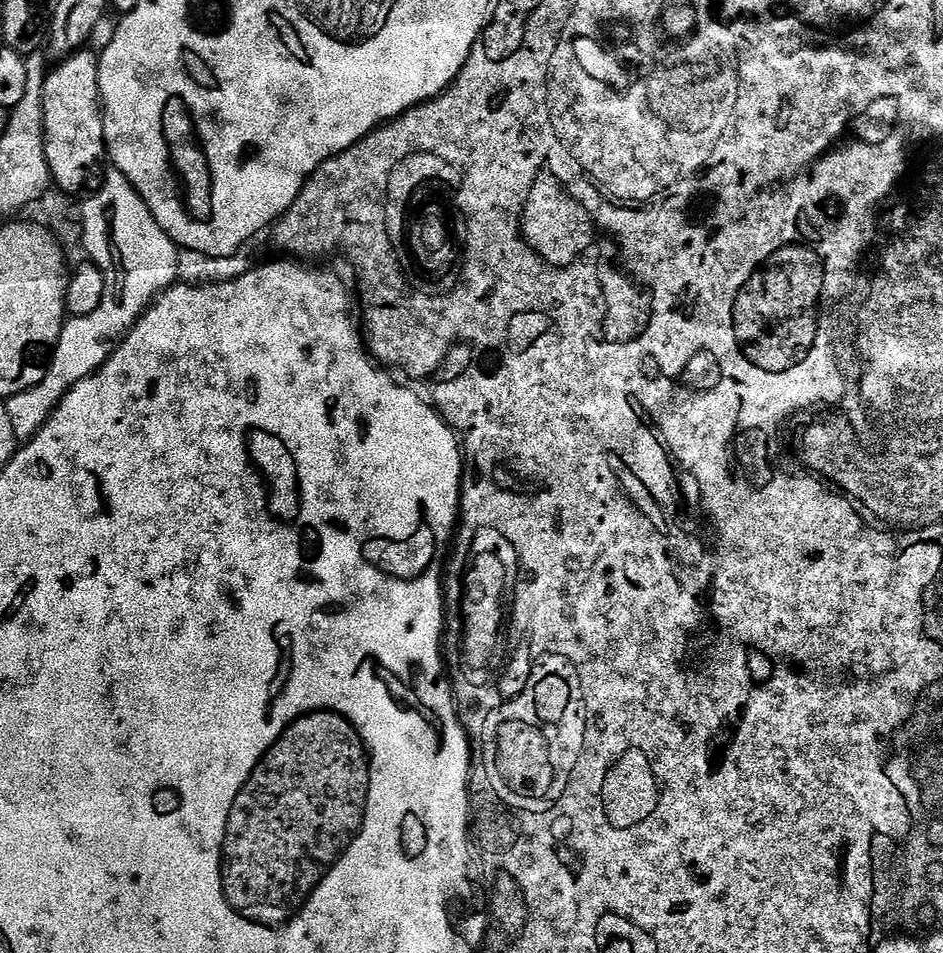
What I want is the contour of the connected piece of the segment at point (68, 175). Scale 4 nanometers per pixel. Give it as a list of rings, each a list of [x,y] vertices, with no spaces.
[[[75,52],[59,61],[45,78],[44,142],[51,183],[60,192],[75,194],[88,180],[88,171],[106,156],[104,104],[100,101],[100,62],[97,53]]]

